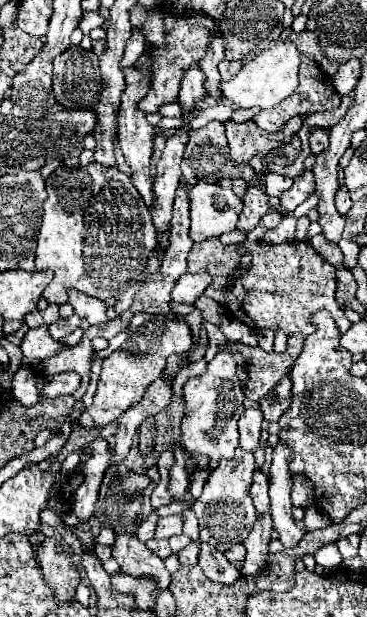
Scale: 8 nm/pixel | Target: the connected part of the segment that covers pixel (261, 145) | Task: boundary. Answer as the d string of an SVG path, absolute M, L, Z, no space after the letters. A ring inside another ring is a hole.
M293 118L279 132L265 132L253 120L243 122L243 124L227 120L225 130L227 130L227 140L229 140L231 162L247 164L253 156L261 156L263 158L263 174L257 174L257 182L263 182L267 166L271 164L269 152L279 150L281 146L289 144L291 138L301 128L301 124L303 124L301 118Z

